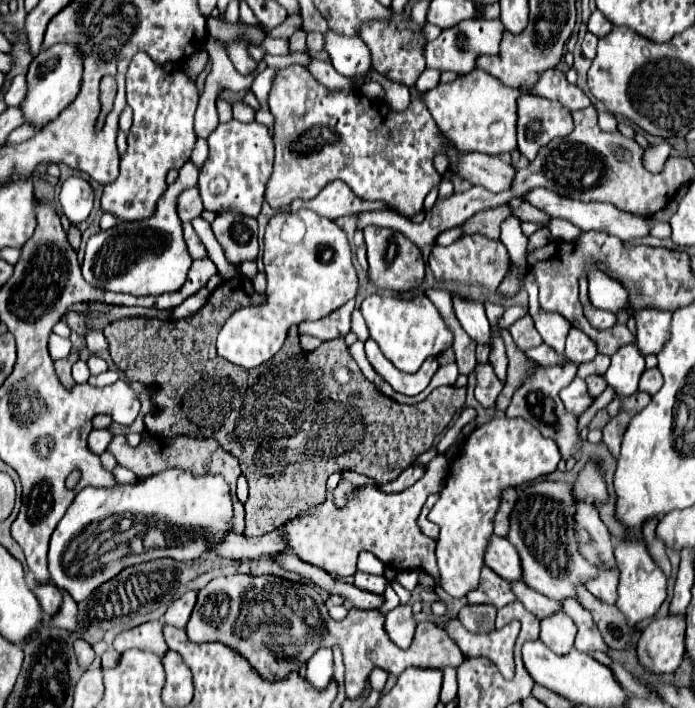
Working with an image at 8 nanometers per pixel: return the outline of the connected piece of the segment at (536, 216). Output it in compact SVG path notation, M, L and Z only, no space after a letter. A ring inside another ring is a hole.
M524 202L518 208L513 209L512 216L518 218L521 222L533 222L547 226L550 216L538 210L531 204Z

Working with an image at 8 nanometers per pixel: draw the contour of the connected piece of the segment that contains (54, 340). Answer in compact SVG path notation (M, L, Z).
M52 334L52 336L50 336L50 342L48 342L48 350L50 350L52 360L64 358L64 356L68 356L68 352L70 352L70 340Z

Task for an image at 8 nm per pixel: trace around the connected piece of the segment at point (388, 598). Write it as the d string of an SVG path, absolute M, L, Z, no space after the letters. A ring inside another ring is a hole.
M386 582L386 590L384 593L384 597L385 602L380 608L378 608L378 610L380 610L380 612L386 615L400 603L397 594L392 588L392 582Z

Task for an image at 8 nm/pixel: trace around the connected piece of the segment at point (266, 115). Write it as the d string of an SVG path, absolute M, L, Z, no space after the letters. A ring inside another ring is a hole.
M267 100L266 102L258 101L260 103L260 109L256 113L256 121L270 128L274 124L274 117L269 110Z

